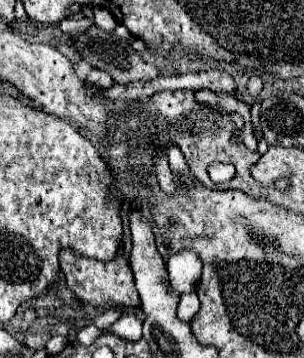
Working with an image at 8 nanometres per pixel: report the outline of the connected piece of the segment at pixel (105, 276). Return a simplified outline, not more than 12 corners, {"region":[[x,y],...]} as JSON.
{"region":[[59,255],[67,289],[93,307],[141,305],[131,267],[113,261]]}

